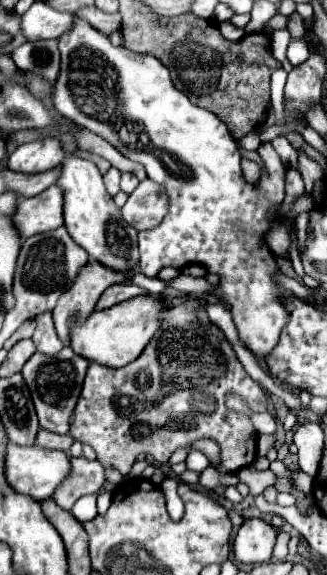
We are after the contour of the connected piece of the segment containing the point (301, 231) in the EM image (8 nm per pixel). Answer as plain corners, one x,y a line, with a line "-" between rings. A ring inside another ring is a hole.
303,212
296,219
296,228
298,236
298,251
302,251
306,242
309,213

